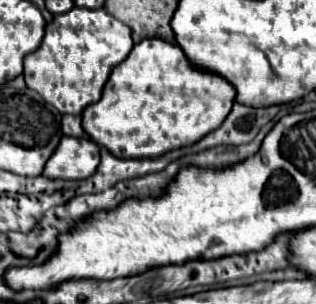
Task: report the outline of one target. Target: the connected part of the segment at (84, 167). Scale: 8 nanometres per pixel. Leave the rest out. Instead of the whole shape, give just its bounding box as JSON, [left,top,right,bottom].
[43,136,99,180]

